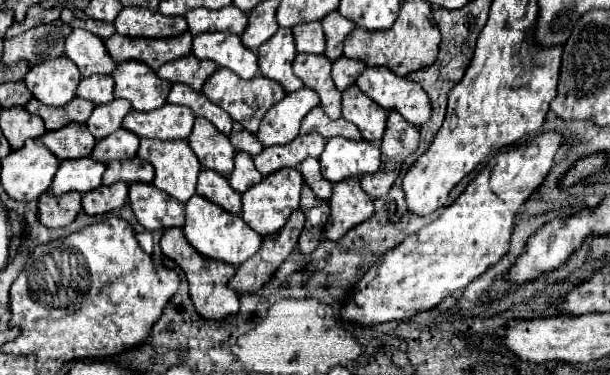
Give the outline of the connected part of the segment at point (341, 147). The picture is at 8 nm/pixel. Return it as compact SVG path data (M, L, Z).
M333 137L327 141L319 157L321 173L329 183L339 183L349 177L363 177L381 167L381 151L369 141L347 141Z

